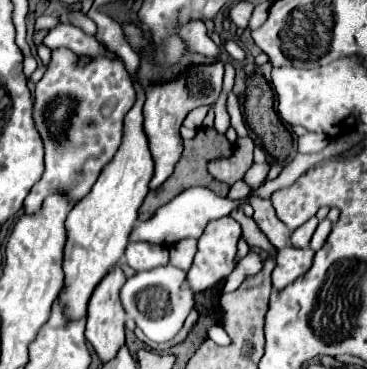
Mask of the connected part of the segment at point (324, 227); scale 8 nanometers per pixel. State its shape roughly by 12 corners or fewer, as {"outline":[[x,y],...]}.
{"outline":[[323,219],[311,239],[313,251],[325,245],[333,221]]}

